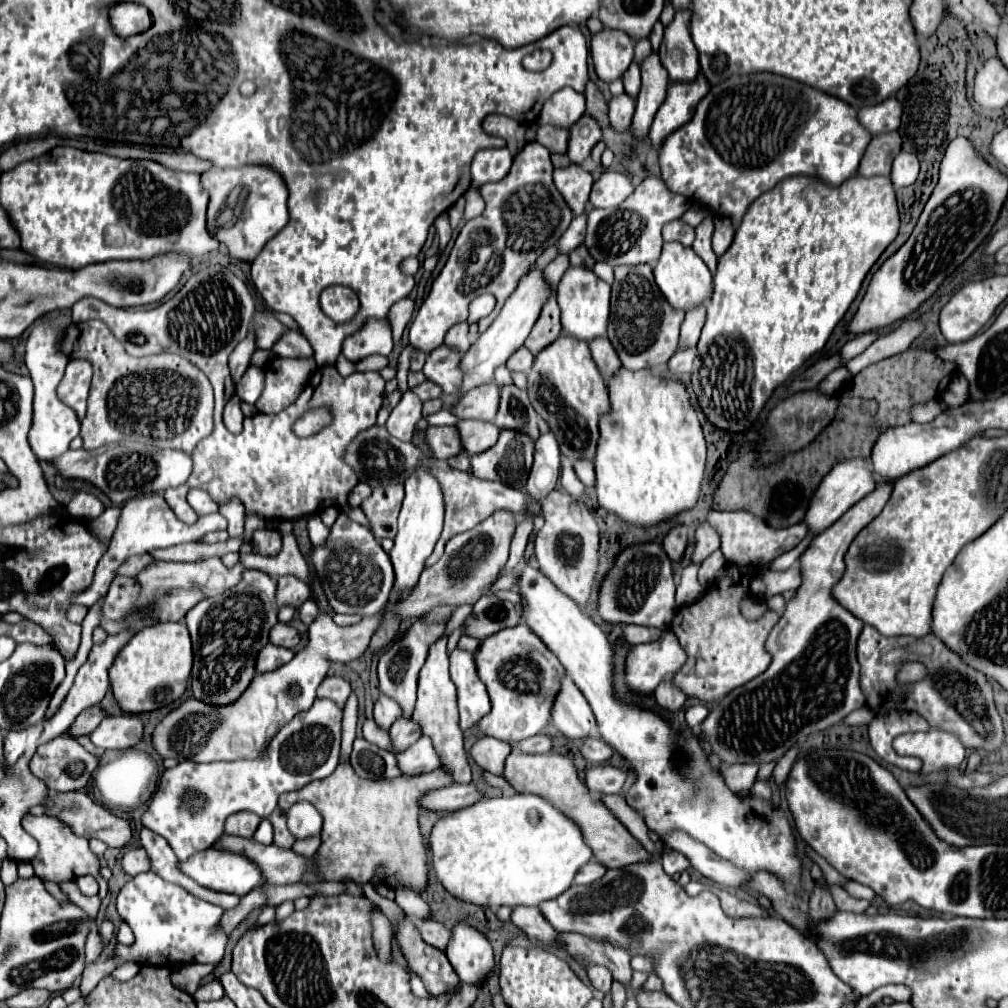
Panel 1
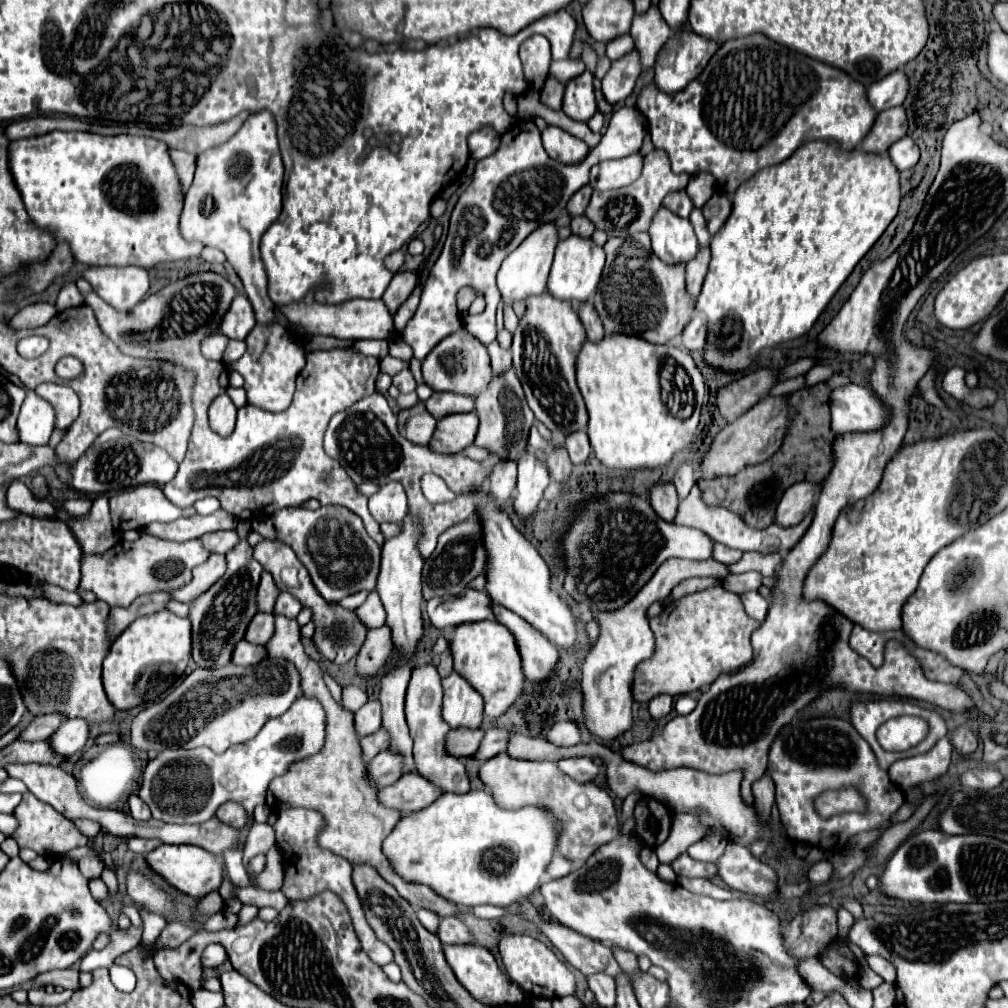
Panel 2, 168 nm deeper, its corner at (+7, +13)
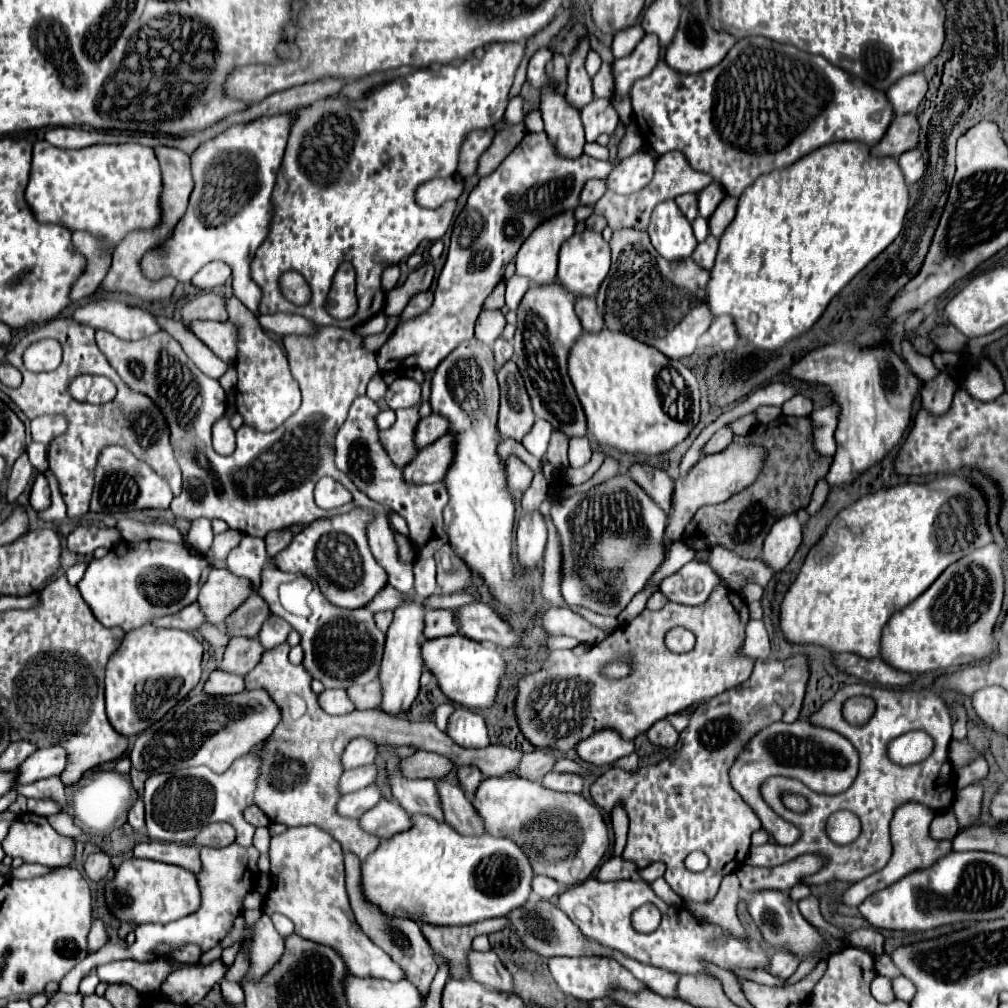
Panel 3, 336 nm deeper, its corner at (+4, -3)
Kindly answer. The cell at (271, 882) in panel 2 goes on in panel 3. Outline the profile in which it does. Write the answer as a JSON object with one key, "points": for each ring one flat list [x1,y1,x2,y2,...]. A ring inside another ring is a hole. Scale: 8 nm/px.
{"points":[[240,951,234,963,229,967,224,977,229,981,240,982,243,976,247,973,249,967,246,951]]}

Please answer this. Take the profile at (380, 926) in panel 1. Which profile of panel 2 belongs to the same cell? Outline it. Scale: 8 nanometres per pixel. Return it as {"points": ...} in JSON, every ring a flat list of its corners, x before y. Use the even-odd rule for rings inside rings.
{"points":[[288,808,288,812,278,814,278,820,274,822,274,834,276,834,276,846,282,852,282,864,284,864,284,882,282,882,280,892,288,898,288,902,310,900,316,894,322,894,326,890,340,896,348,908,352,926,356,930,356,936,364,952,368,954,372,962,384,966,392,962,394,956,392,956,392,950,382,940,378,940,378,936,374,934,374,930,368,926,364,918,364,910,356,896,356,888,352,888,352,864,344,860,342,856,336,856,318,846,318,836,324,830,324,824,326,824,324,816,310,808]]}

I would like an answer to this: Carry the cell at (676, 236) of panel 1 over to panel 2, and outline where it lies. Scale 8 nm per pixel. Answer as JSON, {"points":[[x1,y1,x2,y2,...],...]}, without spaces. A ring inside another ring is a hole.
{"points":[[686,190,670,192,670,194,664,198,662,204,664,204,666,208,670,208,672,212,676,212,678,216,682,216,682,218,688,218,690,212,692,212,692,208,694,208,694,204,692,204,692,200,688,198]]}

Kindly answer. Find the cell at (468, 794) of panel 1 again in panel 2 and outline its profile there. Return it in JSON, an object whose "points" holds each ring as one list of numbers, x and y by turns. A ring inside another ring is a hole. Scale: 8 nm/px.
{"points":[[418,772,404,774,392,786,386,786,378,792,378,802,386,808,394,808,402,814,416,812,432,804,442,794,432,782,422,778]]}

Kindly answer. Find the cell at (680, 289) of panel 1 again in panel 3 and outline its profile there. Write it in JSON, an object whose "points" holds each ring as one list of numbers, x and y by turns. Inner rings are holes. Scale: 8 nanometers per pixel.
{"points":[[667,200,653,210,647,232,653,248,671,262,689,258,697,246,691,224,681,216,673,200]]}

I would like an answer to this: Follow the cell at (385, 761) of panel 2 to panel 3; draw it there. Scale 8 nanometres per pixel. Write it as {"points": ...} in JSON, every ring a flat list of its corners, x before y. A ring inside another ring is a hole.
{"points":[[371,784,359,792,345,794,337,804,337,812,347,818,359,818,359,816,363,816,363,812,371,810,381,798,383,798,381,788]]}

